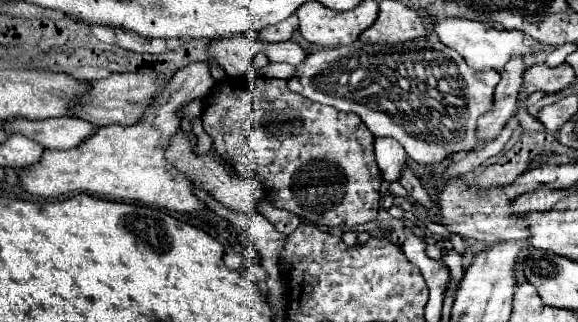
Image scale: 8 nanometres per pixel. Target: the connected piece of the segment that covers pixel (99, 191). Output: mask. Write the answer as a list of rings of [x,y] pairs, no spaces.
[[[193,63],[179,69],[169,85],[155,97],[151,107],[139,123],[121,127],[105,125],[89,135],[83,143],[65,151],[49,151],[41,155],[41,161],[17,169],[21,187],[39,197],[63,197],[75,193],[89,193],[95,197],[115,199],[115,201],[137,201],[145,205],[157,205],[171,211],[191,213],[203,207],[203,203],[193,195],[193,183],[187,181],[169,161],[165,161],[165,149],[169,147],[169,137],[180,127],[179,109],[193,99],[203,99],[211,93],[215,85],[207,63]]]

